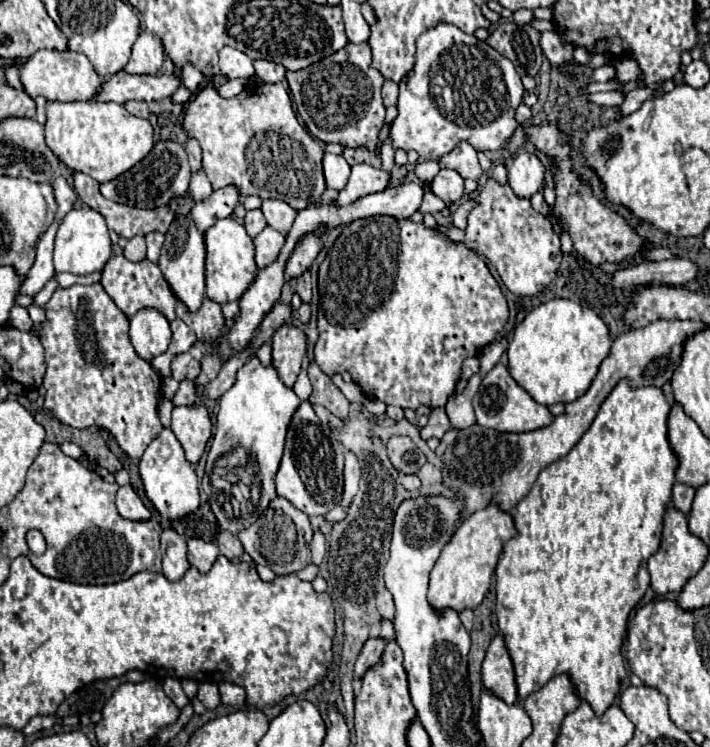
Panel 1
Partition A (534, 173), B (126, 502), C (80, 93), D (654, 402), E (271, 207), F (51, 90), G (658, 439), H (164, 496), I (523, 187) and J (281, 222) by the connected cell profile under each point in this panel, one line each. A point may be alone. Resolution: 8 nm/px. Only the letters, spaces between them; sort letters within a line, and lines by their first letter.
A I
B
C F
D G
E J
H

